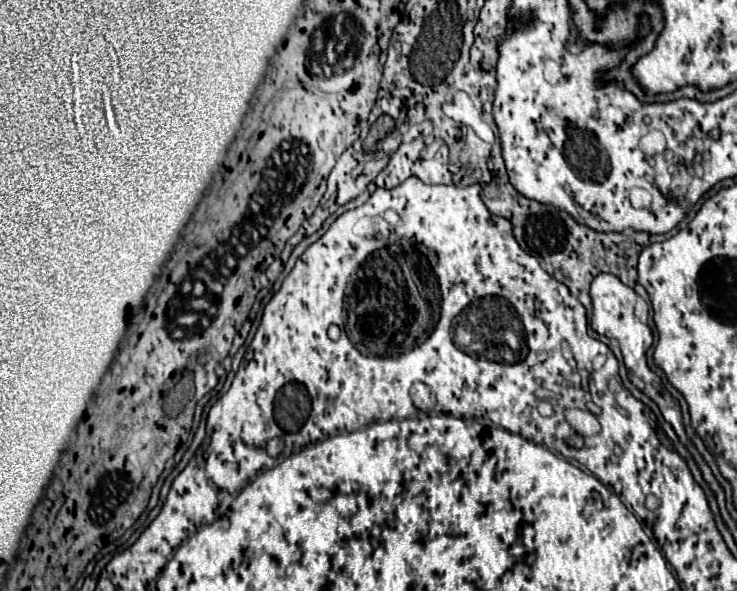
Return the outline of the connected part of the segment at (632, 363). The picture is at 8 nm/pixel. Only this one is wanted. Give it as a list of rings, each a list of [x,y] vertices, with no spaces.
[[[601,273],[593,279],[591,283],[591,301],[593,301],[593,317],[591,317],[591,329],[597,331],[599,335],[605,335],[605,337],[615,337],[619,341],[619,347],[621,347],[621,353],[623,353],[623,359],[625,359],[625,367],[629,371],[629,379],[631,383],[643,391],[647,397],[651,397],[663,417],[673,425],[673,427],[683,427],[683,419],[681,419],[681,407],[675,399],[671,399],[669,395],[663,395],[663,383],[659,379],[657,373],[653,373],[649,367],[647,367],[647,349],[653,345],[653,333],[651,333],[651,327],[647,323],[641,323],[633,309],[635,309],[635,301],[637,301],[637,295],[631,287],[623,285],[615,275],[611,273]]]

